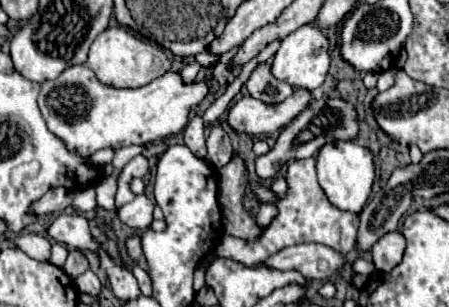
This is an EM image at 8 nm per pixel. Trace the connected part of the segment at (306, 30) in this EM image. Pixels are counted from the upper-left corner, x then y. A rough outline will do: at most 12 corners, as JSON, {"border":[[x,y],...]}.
{"border":[[312,23],[284,37],[276,79],[314,91],[330,69],[330,41]]}

